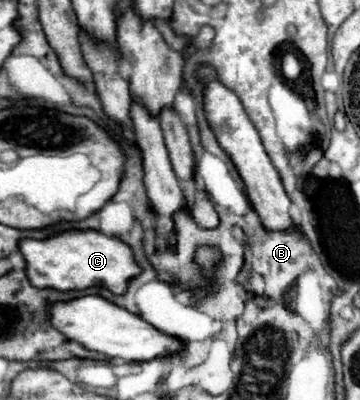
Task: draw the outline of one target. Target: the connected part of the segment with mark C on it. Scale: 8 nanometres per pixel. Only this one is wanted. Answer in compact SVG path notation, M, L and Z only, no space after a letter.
M63 230L45 240L25 238L19 242L19 252L27 262L25 272L35 288L55 288L67 292L105 286L113 294L123 294L129 280L141 272L133 260L131 248L125 242L97 230Z

